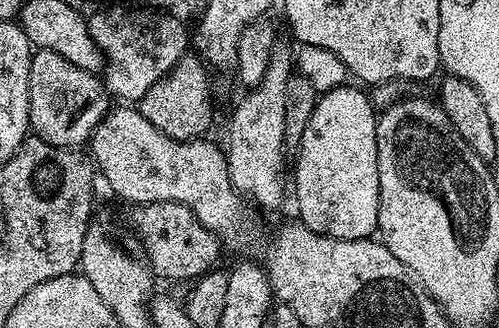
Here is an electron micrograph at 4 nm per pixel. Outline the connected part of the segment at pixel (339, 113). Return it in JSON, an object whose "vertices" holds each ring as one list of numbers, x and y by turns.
{"vertices":[[351,86,322,92,315,100,313,117,309,117,297,148,299,156,293,159,295,203,299,206,298,218,315,235,369,239,379,226,377,111,366,90]]}

